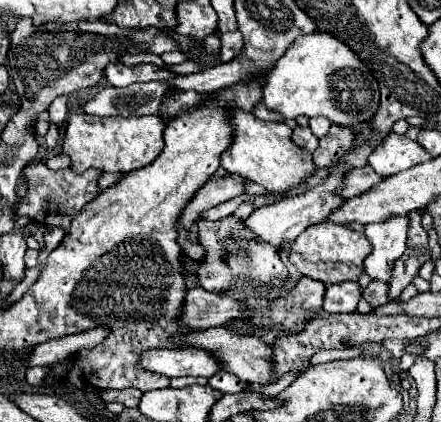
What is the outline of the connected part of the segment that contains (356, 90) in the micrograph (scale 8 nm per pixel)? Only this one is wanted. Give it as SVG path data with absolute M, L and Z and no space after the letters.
M313 32L299 36L287 52L277 60L273 70L267 72L263 84L263 104L267 110L281 114L283 118L297 116L325 116L333 124L359 128L371 120L379 108L379 86L369 68L329 34Z

